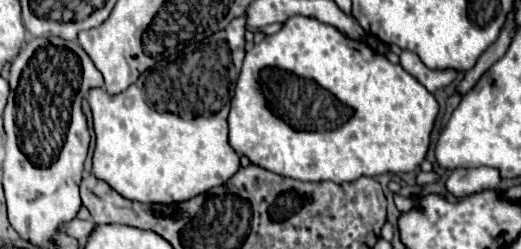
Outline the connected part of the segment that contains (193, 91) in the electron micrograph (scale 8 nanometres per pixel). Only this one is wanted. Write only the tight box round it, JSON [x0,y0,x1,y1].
[89,16,247,204]

